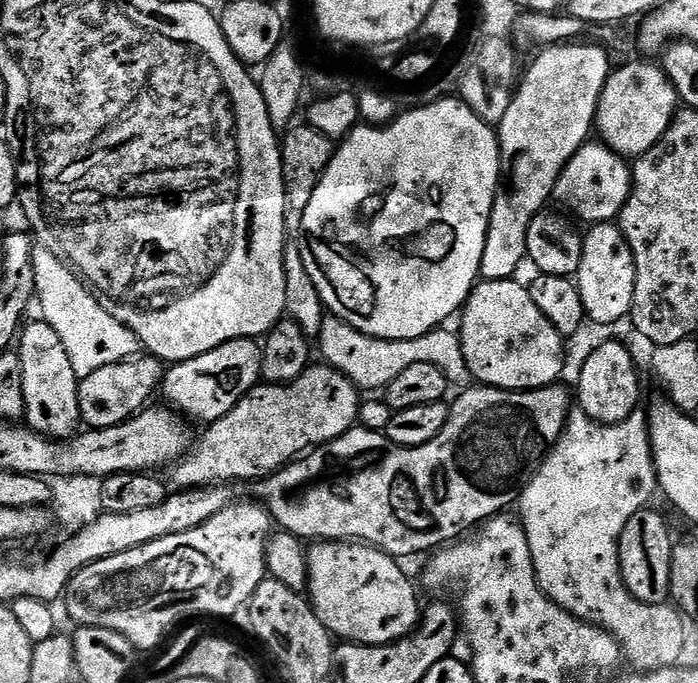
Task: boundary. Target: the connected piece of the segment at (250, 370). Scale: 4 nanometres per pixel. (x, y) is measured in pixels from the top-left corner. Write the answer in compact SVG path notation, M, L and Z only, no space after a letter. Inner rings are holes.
M255 339L251 340L231 340L206 354L198 354L198 358L184 360L180 364L171 365L165 371L162 381L162 393L169 405L175 411L183 414L189 421L197 420L200 426L213 424L218 418L230 414L234 406L241 398L248 393L251 388L255 388L261 383L262 377L262 348Z

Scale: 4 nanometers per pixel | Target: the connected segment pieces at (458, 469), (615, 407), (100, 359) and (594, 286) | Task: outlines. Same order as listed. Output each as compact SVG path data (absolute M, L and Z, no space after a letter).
M555 383L548 388L535 388L529 392L511 392L505 388L489 388L487 386L465 388L457 395L460 397L456 401L451 401L446 426L442 426L442 430L437 436L430 438L430 442L417 448L403 448L397 444L391 444L383 431L372 431L363 426L354 426L349 432L334 438L329 444L322 444L318 448L311 449L307 454L293 460L291 464L279 468L271 476L264 477L255 485L255 499L267 508L273 521L283 531L294 534L305 542L363 542L371 547L379 548L382 552L387 552L393 558L416 556L419 552L429 551L428 553L431 553L441 546L459 541L461 537L471 533L484 521L501 515L505 510L508 510L512 503L512 507L517 503L518 497L525 491L528 481L544 463L544 459L552 451L552 447L560 441L560 436L564 433L564 425L568 423L570 411L568 392L560 387L559 383Z
M608 340L600 344L584 360L580 368L580 404L579 411L584 412L592 420L599 424L617 424L626 418L630 418L632 412L637 411L640 405L640 376L636 373L636 360L632 352L624 344L616 340Z
M33 247L32 265L36 283L35 299L38 304L40 300L39 315L52 327L54 334L62 338L76 376L86 377L104 366L131 361L137 355L135 334L125 324L106 314L106 310L102 310L97 302L96 295L84 285L83 280L75 276L61 260L54 258L50 250Z
M615 223L593 224L583 233L581 265L574 275L574 283L584 307L584 315L596 324L616 324L632 311L636 267L628 239Z

